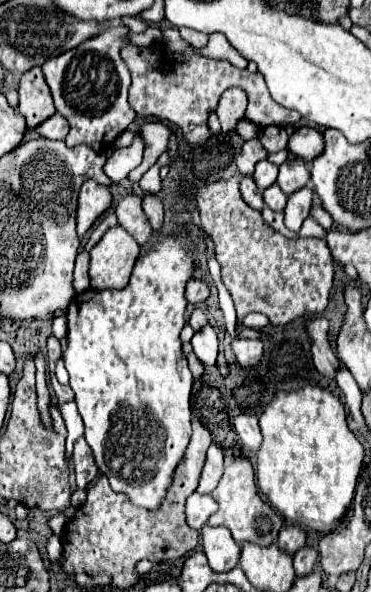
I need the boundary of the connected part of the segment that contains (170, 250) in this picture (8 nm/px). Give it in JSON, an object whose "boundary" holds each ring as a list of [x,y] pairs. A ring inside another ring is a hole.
{"boundary":[[[183,233],[175,235],[175,237],[159,235],[159,243],[155,245],[155,249],[137,259],[137,263],[133,267],[131,281],[125,289],[119,289],[119,291],[117,289],[103,289],[103,291],[87,289],[87,291],[75,295],[69,309],[67,309],[69,347],[67,347],[67,353],[65,353],[65,367],[67,367],[69,377],[71,377],[69,385],[75,391],[75,403],[79,407],[79,413],[81,413],[83,421],[85,421],[85,439],[87,439],[89,447],[93,449],[93,455],[95,455],[95,461],[97,461],[97,467],[99,467],[101,475],[107,475],[111,489],[115,493],[127,495],[127,499],[133,505],[149,509],[149,511],[157,511],[161,507],[161,503],[165,501],[167,489],[173,485],[175,469],[181,463],[181,459],[185,455],[185,449],[191,441],[191,385],[193,385],[193,375],[187,367],[187,359],[181,353],[181,341],[179,341],[179,333],[185,325],[185,307],[187,307],[187,301],[183,297],[185,283],[191,279],[191,273],[193,273],[193,257],[189,255],[191,245],[193,243]]]}

